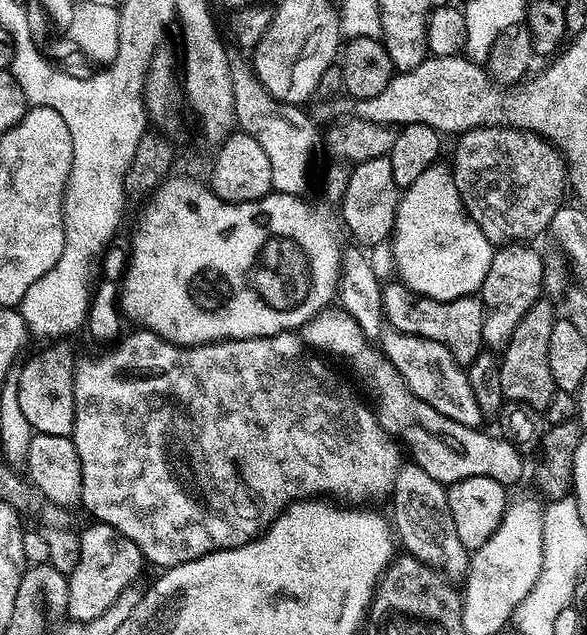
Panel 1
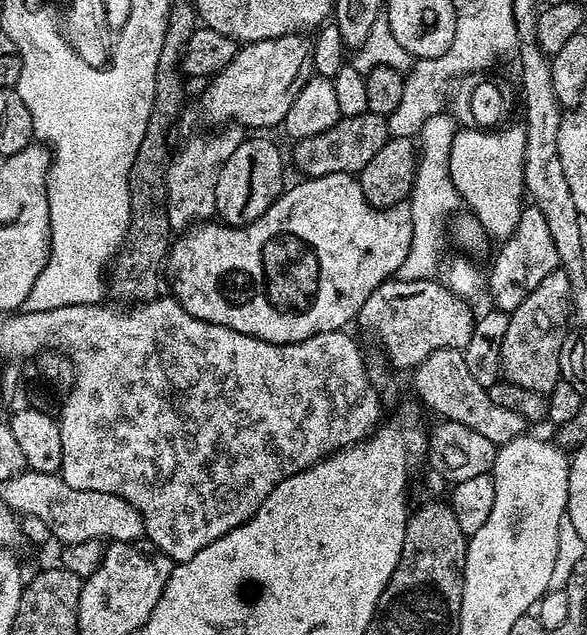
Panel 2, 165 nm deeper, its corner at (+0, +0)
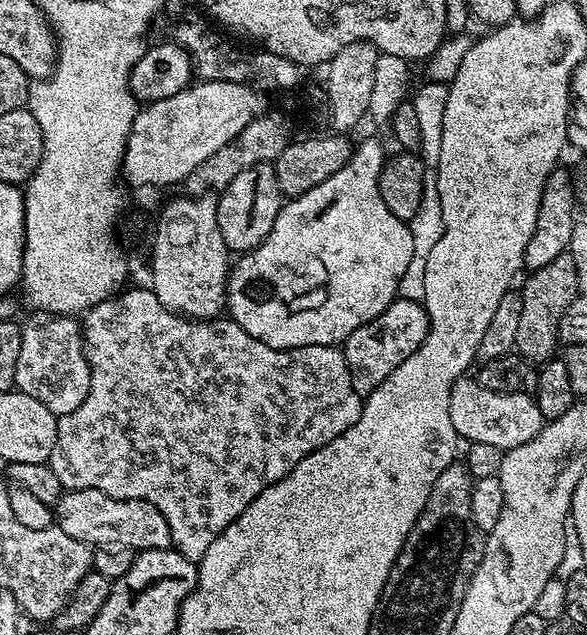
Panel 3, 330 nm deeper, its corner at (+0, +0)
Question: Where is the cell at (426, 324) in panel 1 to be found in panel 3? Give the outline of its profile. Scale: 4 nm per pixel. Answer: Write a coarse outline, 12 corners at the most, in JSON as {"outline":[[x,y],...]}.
{"outline":[[399,298],[342,345],[366,398],[422,346],[428,311]]}

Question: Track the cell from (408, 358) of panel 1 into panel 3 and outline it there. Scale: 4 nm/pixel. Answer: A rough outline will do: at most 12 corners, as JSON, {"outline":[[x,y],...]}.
{"outline":[[461,378],[450,422],[461,441],[507,450],[546,423],[529,393]]}

